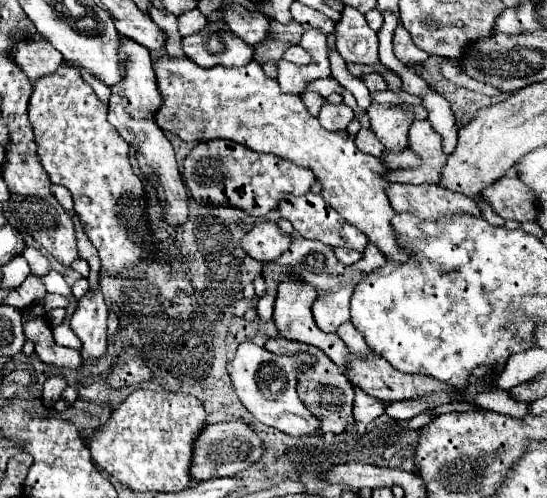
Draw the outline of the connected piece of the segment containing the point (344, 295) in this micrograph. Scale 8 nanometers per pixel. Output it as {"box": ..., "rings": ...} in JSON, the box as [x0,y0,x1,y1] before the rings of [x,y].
{"box":[314,284,354,332],"rings":[[[346,284],[334,292],[318,296],[318,304],[314,304],[314,320],[318,328],[324,332],[336,332],[336,328],[350,320],[350,296],[354,292],[354,284]]]}

